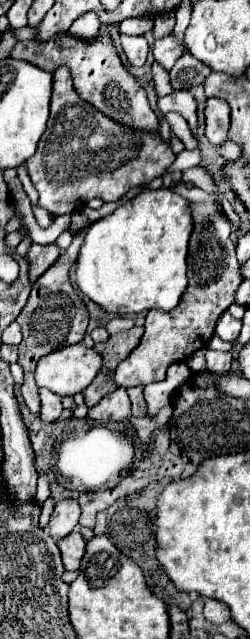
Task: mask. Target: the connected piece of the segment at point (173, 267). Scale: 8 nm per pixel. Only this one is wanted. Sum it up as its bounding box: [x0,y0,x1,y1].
[76,187,194,315]

